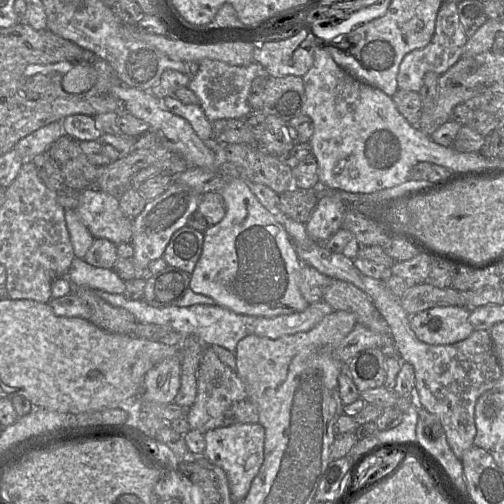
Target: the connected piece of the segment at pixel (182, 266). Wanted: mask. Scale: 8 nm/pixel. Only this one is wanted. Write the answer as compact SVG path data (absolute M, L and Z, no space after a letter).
M185 225L172 235L163 258L167 265L192 274L202 254L203 243L204 233Z

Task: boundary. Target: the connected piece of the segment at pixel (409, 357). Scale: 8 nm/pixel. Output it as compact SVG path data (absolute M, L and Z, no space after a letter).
M314 242L309 247L296 246L296 252L303 264L314 267L332 279L349 282L370 297L391 329L397 355L402 362L408 362L414 368L414 398L417 404L439 418L450 448L456 457L461 459L474 445L476 402L503 374L494 353L490 332L474 330L466 339L449 345L430 345L422 342L411 329L410 316L403 309L400 298L393 294L384 280L366 276L356 268L353 259L342 253L331 252L325 243Z

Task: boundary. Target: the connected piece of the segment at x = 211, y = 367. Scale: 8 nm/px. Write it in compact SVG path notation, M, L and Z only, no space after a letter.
M210 346L204 349L197 374L197 395L194 403L187 409L186 419L190 429L205 434L207 431L223 427L226 411L235 403L247 398L243 381L235 370L225 365Z

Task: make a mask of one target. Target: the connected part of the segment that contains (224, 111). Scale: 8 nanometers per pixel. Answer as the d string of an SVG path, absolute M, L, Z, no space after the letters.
M203 59L198 64L198 71L191 77L188 87L199 98L200 106L211 123L220 119L241 118L252 110L248 103L252 81L266 74L260 63L253 61L246 66L232 66L218 60Z

